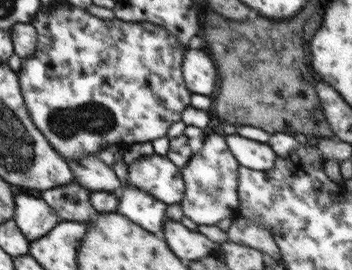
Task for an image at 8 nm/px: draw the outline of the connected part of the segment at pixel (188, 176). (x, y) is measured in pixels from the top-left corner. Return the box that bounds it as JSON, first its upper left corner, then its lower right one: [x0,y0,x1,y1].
[180,134,240,226]

